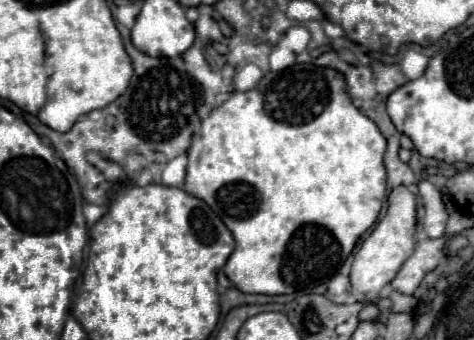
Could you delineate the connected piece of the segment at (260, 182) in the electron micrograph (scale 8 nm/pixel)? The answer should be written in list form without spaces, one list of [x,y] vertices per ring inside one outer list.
[[[294,64],[280,72],[266,72],[254,90],[232,92],[226,102],[214,108],[210,116],[200,124],[198,132],[194,132],[192,136],[188,148],[188,170],[184,188],[196,198],[202,198],[222,218],[222,222],[226,222],[228,230],[234,234],[236,248],[224,266],[224,274],[236,284],[236,288],[246,294],[294,294],[294,292],[310,292],[320,282],[330,280],[344,264],[348,254],[354,250],[358,238],[376,222],[382,210],[382,200],[386,196],[386,168],[382,162],[386,144],[388,142],[378,130],[378,126],[352,104],[346,92],[344,74],[314,64]]]

